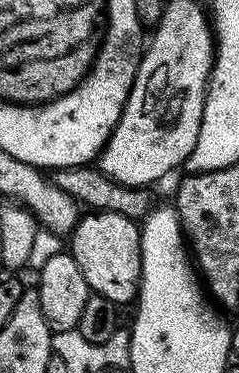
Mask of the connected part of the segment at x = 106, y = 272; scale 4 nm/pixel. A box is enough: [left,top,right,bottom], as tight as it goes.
[68,211,142,305]

